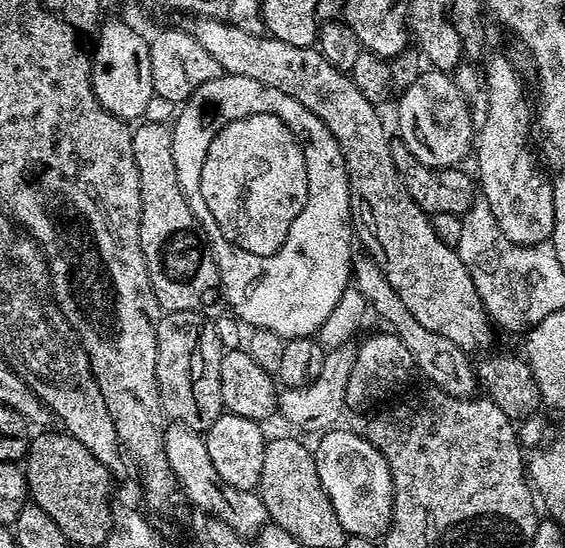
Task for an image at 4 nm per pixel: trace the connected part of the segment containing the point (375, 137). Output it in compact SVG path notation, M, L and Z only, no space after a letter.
M193 17L188 22L187 30L215 61L219 61L224 74L251 77L251 81L259 81L271 89L279 89L279 93L287 93L287 97L295 97L295 101L315 113L315 117L331 129L347 165L356 238L379 265L383 277L391 281L391 289L399 293L403 305L411 309L415 321L419 321L423 329L447 337L447 341L459 345L466 353L487 346L493 339L495 327L467 266L454 248L443 245L430 216L411 201L411 193L407 193L407 185L403 185L395 170L395 161L391 161L391 135L385 132L381 111L367 101L351 75L335 69L316 46L287 45L287 41L279 41L268 33L247 33L224 18Z

